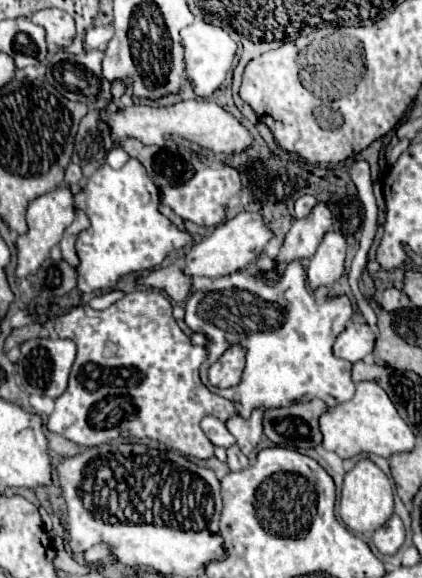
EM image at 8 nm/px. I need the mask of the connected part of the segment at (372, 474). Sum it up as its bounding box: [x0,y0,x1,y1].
[340,460,394,534]

